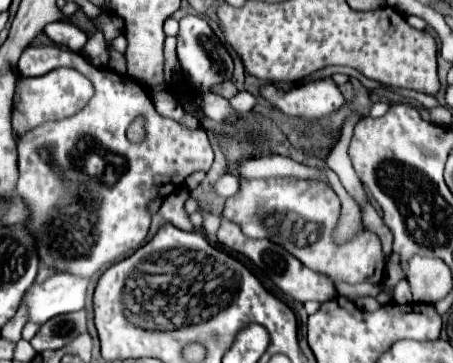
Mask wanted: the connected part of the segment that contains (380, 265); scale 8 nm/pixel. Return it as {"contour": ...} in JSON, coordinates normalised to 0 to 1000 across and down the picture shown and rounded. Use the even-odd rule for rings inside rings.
{"contour":[[[508,317],[490,333],[468,333],[455,322],[442,339],[442,350],[455,366],[472,361],[472,383],[503,444],[499,477],[525,488],[525,499],[530,499],[525,537],[512,537],[508,548],[499,548],[490,598],[530,620],[534,642],[552,658],[596,658],[600,669],[627,680],[636,697],[658,708],[675,736],[684,736],[698,752],[720,758],[737,780],[746,780],[746,774],[843,780],[852,713],[848,713],[848,697],[839,680],[839,658],[826,642],[804,631],[790,653],[781,653],[764,675],[742,675],[733,664],[733,631],[751,598],[751,548],[724,510],[684,499],[684,493],[653,493],[653,488],[539,493],[525,477],[525,460],[539,444],[547,444],[561,421],[561,388],[556,388],[561,372],[552,366],[547,383],[530,388],[530,383],[512,377],[508,366],[486,361],[494,344],[521,339],[521,328],[525,328],[521,317]],[[689,658],[698,658],[698,664],[689,669]]]}

